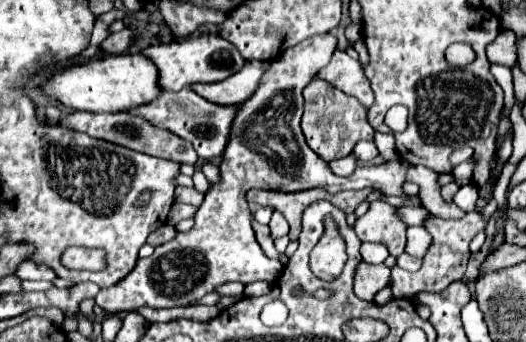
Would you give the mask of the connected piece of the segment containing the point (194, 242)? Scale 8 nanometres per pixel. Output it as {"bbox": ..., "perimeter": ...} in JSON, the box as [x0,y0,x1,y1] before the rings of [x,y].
{"bbox":[95,33,407,315],"perimeter":[[[331,33],[325,35],[315,35],[299,43],[297,47],[285,51],[279,59],[275,59],[261,77],[261,83],[257,85],[257,91],[237,107],[237,119],[233,119],[229,143],[223,151],[221,163],[219,163],[219,183],[211,183],[211,187],[205,193],[205,201],[201,203],[197,215],[195,215],[195,227],[187,233],[177,233],[171,241],[159,245],[155,253],[147,259],[139,259],[135,269],[117,285],[109,289],[101,289],[99,295],[95,297],[95,303],[105,309],[109,315],[119,315],[119,313],[131,313],[141,307],[179,307],[179,305],[189,305],[195,299],[201,299],[203,295],[211,293],[217,285],[227,283],[227,281],[239,281],[239,283],[253,283],[253,281],[267,281],[273,283],[279,279],[283,265],[277,259],[269,259],[261,247],[257,247],[253,227],[251,227],[251,211],[245,201],[245,193],[251,187],[257,189],[273,189],[273,191],[305,191],[313,187],[321,187],[329,193],[339,193],[347,189],[363,189],[363,187],[373,187],[379,189],[383,195],[397,195],[405,197],[407,193],[403,191],[405,183],[405,173],[407,173],[407,163],[401,159],[369,167],[361,165],[355,169],[353,175],[349,177],[337,177],[331,173],[329,165],[309,149],[305,143],[303,131],[301,131],[301,115],[303,115],[303,87],[311,81],[313,73],[321,67],[325,67],[331,61],[333,51],[337,49],[337,39]]]}

